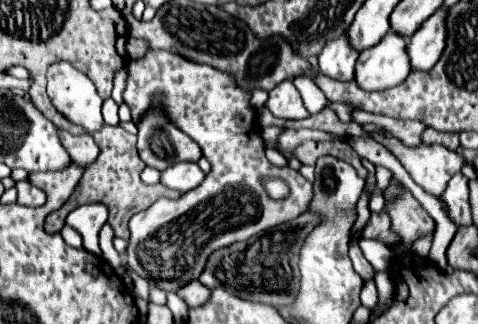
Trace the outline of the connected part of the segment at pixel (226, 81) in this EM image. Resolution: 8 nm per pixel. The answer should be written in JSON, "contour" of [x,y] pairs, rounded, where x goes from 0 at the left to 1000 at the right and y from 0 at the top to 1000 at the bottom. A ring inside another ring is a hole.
{"contour":[[[324,154],[324,160],[308,160],[291,185],[270,191],[270,241],[266,241],[266,272],[262,272],[257,309],[274,333],[278,377],[287,377],[291,358],[299,358],[299,346],[312,333],[316,296],[324,284],[341,284],[345,340],[349,340],[354,364],[366,377],[370,395],[379,395],[391,420],[400,420],[400,432],[408,432],[421,451],[425,481],[441,500],[441,531],[433,537],[429,562],[412,586],[395,586],[370,617],[337,611],[324,630],[316,630],[308,648],[287,654],[270,679],[274,735],[270,735],[270,759],[266,759],[266,815],[291,852],[308,858],[316,883],[341,889],[345,901],[366,901],[374,883],[416,858],[421,833],[429,827],[433,790],[441,778],[450,778],[467,759],[479,759],[496,741],[517,741],[559,704],[571,704],[600,679],[621,673],[630,654],[638,654],[655,593],[651,593],[651,562],[638,556],[621,525],[613,525],[605,512],[596,512],[596,519],[571,512],[554,488],[538,346],[529,333],[521,333],[525,290],[504,278],[479,228],[458,222],[433,198],[400,191],[362,160]],[[554,543],[579,543],[584,556],[596,556],[605,574],[605,605],[596,617],[563,617],[563,605],[554,605],[554,580],[546,580],[546,556],[554,556]]]}

